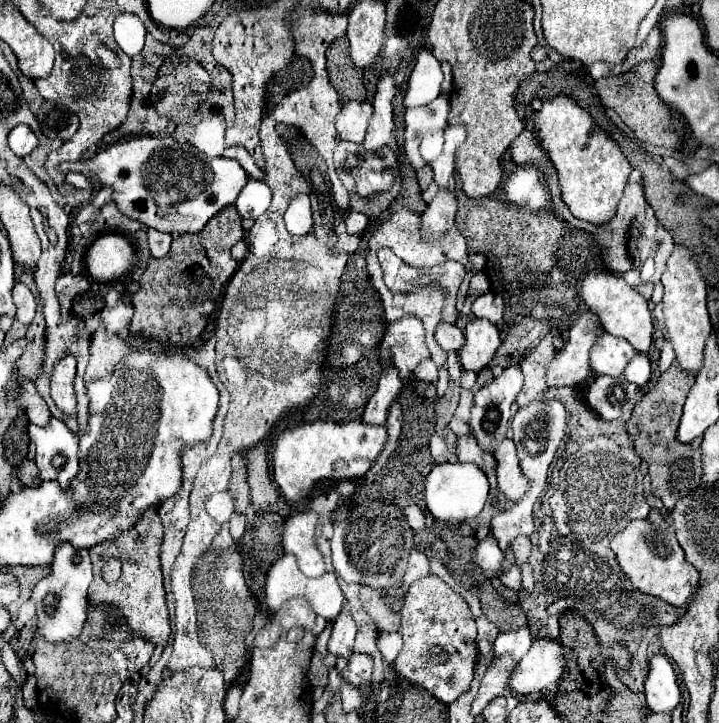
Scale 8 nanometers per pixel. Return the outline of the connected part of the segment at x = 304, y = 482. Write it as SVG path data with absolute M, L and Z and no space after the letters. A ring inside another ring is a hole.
M314 421L294 427L278 435L272 455L274 481L288 503L302 501L312 485L320 479L356 479L362 477L380 455L386 443L386 429L382 425L370 425L364 421L334 423Z

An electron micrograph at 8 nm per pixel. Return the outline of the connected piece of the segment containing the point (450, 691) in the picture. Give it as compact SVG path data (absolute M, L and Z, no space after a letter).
M428 575L410 585L404 607L400 611L404 647L394 667L414 685L430 691L438 701L452 703L470 689L476 661L476 625L468 603L442 579Z

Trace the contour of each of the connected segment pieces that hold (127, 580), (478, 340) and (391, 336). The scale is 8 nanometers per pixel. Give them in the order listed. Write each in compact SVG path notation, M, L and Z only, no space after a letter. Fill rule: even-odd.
M150 507L144 511L144 515L132 529L120 531L114 539L98 543L94 545L94 549L90 549L94 579L89 587L89 603L114 607L116 613L120 613L128 621L130 629L142 637L170 635L166 593L160 571L160 543L162 543L162 523L156 509ZM110 557L118 557L122 561L122 575L113 584L107 583L102 577L102 567Z
M472 317L472 319L468 319L462 333L466 339L462 349L458 351L462 369L466 369L466 371L470 369L470 371L478 373L492 361L496 349L502 343L498 327L494 323L490 323L488 319Z
M406 315L406 319L398 319L398 323L390 323L386 327L386 335L380 345L380 361L392 361L402 379L412 375L414 367L428 357L430 353L420 319Z

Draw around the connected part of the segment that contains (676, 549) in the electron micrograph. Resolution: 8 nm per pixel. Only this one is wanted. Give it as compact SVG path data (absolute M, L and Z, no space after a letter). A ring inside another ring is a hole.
M634 519L618 535L614 535L610 547L616 553L616 559L632 581L634 589L658 597L674 607L686 605L698 583L698 569L686 561L684 551L674 537L674 531L658 529L648 519Z

